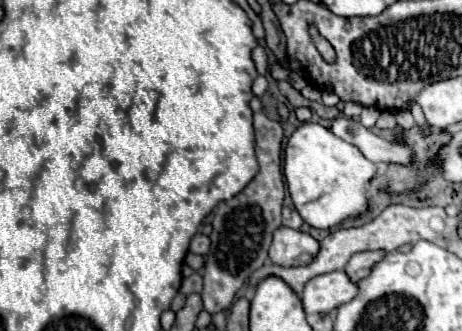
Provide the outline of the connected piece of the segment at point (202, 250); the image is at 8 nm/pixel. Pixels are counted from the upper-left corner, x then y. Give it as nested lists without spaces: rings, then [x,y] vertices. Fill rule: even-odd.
[[[196,234],[190,242],[190,252],[192,254],[206,254],[208,248],[210,248],[210,240],[204,234]]]

